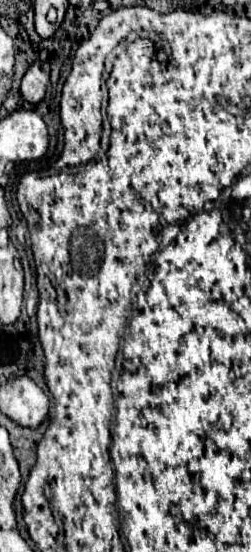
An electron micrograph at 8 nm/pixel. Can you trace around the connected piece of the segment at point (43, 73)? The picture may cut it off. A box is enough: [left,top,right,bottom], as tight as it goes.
[21,62,49,104]

